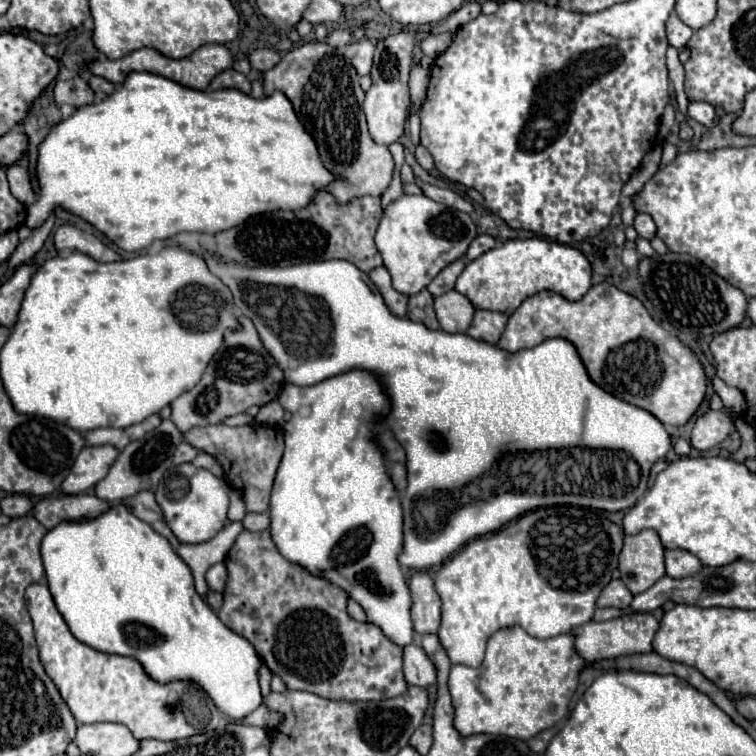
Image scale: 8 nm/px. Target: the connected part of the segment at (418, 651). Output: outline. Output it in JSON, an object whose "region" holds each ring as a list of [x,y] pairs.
{"region":[[[407,644],[403,648],[403,674],[409,686],[425,688],[425,686],[435,684],[437,680],[435,666],[419,644]]]}

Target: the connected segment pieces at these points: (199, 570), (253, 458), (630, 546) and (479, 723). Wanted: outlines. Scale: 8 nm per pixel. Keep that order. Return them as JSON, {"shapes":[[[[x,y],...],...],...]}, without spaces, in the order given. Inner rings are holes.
{"shapes":[[[[231,522],[227,524],[213,540],[203,542],[203,544],[181,544],[177,548],[177,554],[185,558],[185,564],[191,568],[195,576],[195,588],[201,598],[207,596],[207,582],[205,582],[205,572],[209,566],[223,562],[229,548],[233,546],[235,538],[241,534],[243,524],[241,522]]],[[[215,424],[207,428],[191,428],[185,434],[185,440],[219,460],[219,464],[225,470],[227,482],[243,496],[247,504],[247,512],[269,510],[269,496],[271,496],[275,472],[283,456],[283,432],[279,428],[261,426],[261,424],[231,428],[227,424]]],[[[643,530],[635,536],[625,536],[623,552],[619,554],[619,570],[623,584],[641,594],[665,576],[663,544],[655,530]]],[[[513,626],[495,632],[485,650],[485,660],[481,668],[471,668],[463,664],[453,664],[451,674],[449,674],[449,692],[453,700],[453,726],[461,736],[471,736],[471,734],[499,734],[499,736],[509,736],[509,738],[519,738],[519,740],[529,740],[537,736],[541,730],[555,726],[559,720],[567,718],[569,710],[569,700],[577,688],[577,678],[579,670],[583,668],[583,660],[575,656],[571,634],[561,634],[555,638],[539,640],[529,636],[523,628]]]]}

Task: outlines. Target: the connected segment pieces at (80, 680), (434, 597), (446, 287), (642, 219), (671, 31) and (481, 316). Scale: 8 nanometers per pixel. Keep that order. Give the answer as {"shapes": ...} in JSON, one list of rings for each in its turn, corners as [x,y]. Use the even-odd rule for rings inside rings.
{"shapes":[[[[45,582],[31,584],[25,592],[25,600],[35,626],[41,664],[79,724],[119,722],[125,724],[137,740],[155,738],[165,742],[211,732],[219,726],[221,714],[199,686],[191,682],[153,682],[135,658],[103,654],[79,642],[55,608]]],[[[415,572],[409,584],[413,608],[411,608],[411,620],[413,630],[423,634],[437,634],[441,626],[441,600],[435,592],[435,586],[431,578],[425,572]]],[[[461,258],[455,260],[455,262],[451,262],[449,266],[445,266],[445,268],[431,280],[431,284],[427,286],[427,290],[429,290],[433,296],[441,296],[441,294],[449,292],[449,290],[455,286],[455,280],[457,280],[457,276],[463,272],[463,268],[465,268],[465,262],[463,262]]],[[[639,212],[639,214],[635,216],[635,224],[633,224],[633,226],[635,226],[637,234],[643,236],[643,238],[647,238],[647,240],[651,240],[651,238],[655,236],[655,232],[657,232],[653,218],[651,218],[649,214],[643,214],[643,212]]],[[[673,12],[669,16],[669,20],[667,20],[667,38],[669,38],[669,44],[675,46],[677,50],[681,50],[681,48],[685,48],[687,40],[691,38],[691,34],[693,34],[693,30],[687,24],[683,24],[679,20],[679,16]]],[[[475,310],[473,322],[467,328],[467,336],[475,340],[483,340],[487,344],[497,344],[503,328],[507,324],[507,316],[503,312],[491,312],[491,310]]]]}

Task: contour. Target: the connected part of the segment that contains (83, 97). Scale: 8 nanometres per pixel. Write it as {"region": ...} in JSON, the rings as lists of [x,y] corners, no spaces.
{"region":[[[81,76],[69,80],[57,80],[53,94],[57,104],[71,104],[73,108],[79,108],[83,104],[93,104],[93,90]]]}

